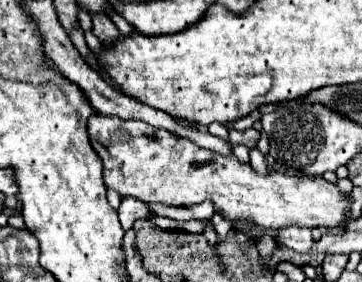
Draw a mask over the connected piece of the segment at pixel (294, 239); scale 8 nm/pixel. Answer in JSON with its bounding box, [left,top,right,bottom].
[274,226,314,252]

